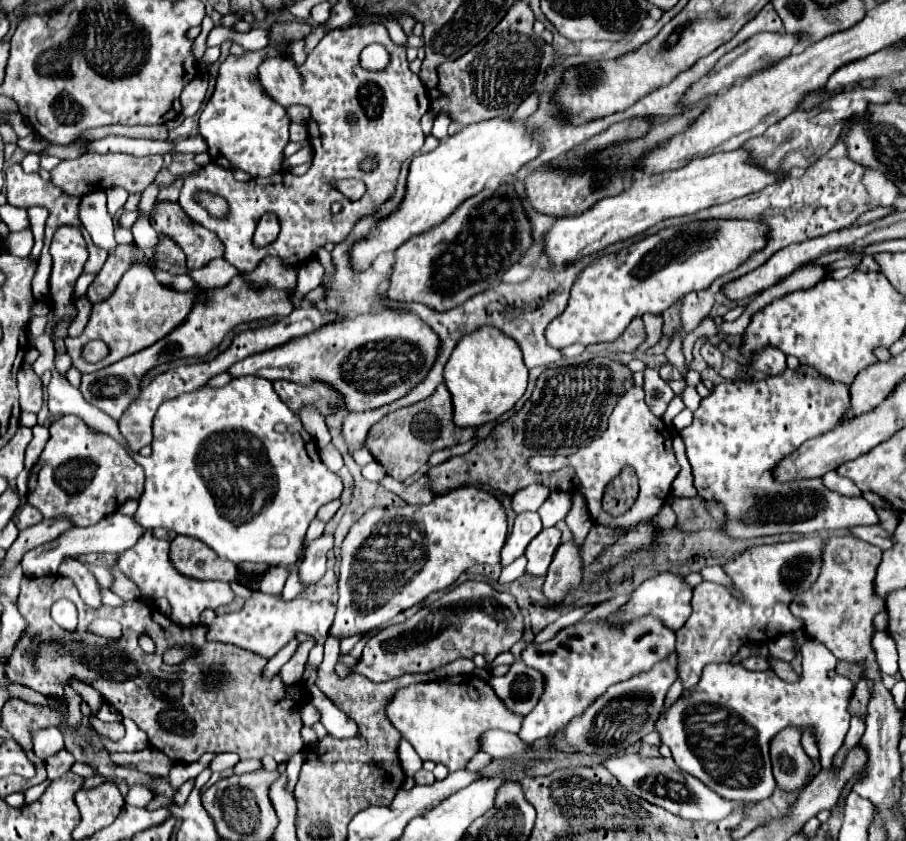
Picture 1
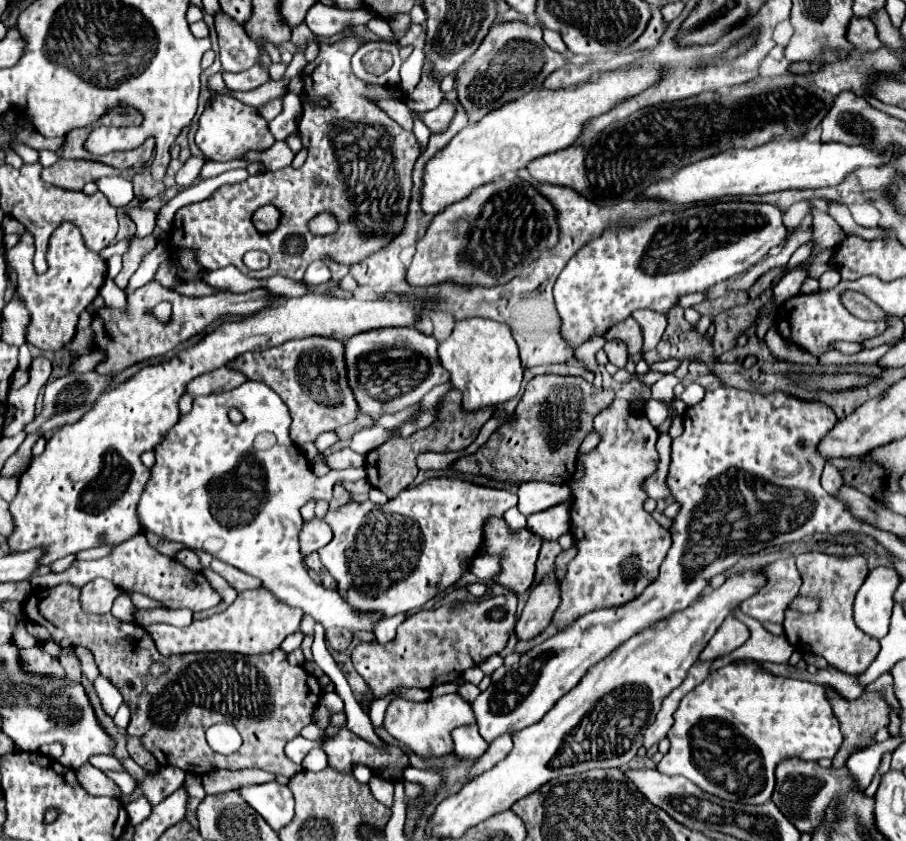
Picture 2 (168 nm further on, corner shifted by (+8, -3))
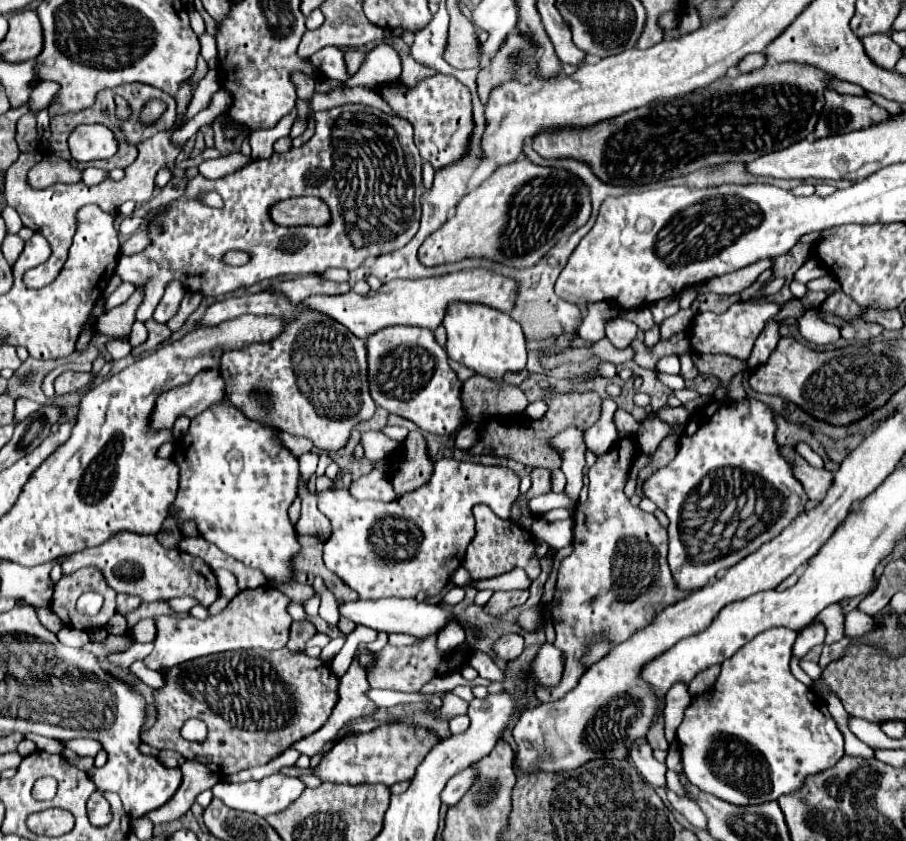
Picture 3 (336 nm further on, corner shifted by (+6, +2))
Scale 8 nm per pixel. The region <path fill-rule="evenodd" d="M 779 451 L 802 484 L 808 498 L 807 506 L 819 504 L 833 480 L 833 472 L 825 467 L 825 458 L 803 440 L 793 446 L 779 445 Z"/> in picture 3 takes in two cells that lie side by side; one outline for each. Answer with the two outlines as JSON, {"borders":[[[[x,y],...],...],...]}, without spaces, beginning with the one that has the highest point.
{"borders":[[[[800,440],[795,445],[796,450],[806,459],[812,466],[816,468],[825,467],[825,458],[820,457],[811,446],[806,443],[806,441]]],[[[779,445],[779,451],[785,462],[790,463],[794,477],[802,484],[808,498],[807,506],[819,504],[832,484],[833,472],[827,467],[812,466],[800,455],[795,445]]]]}

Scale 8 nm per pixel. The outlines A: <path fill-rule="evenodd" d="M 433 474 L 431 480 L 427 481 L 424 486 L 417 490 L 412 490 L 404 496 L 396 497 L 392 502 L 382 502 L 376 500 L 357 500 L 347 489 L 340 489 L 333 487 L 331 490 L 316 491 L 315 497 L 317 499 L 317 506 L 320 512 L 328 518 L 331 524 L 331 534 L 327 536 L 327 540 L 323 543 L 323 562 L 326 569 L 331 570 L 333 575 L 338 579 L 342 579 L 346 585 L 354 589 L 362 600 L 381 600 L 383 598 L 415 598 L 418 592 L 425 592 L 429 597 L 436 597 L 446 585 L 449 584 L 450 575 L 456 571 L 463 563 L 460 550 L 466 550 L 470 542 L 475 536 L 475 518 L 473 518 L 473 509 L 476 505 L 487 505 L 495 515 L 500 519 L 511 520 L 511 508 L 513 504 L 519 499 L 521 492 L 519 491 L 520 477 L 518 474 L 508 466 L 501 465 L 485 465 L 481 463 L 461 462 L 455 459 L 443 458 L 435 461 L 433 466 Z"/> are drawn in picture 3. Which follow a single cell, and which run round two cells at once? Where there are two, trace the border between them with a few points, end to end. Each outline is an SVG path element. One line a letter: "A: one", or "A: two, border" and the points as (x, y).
A: one

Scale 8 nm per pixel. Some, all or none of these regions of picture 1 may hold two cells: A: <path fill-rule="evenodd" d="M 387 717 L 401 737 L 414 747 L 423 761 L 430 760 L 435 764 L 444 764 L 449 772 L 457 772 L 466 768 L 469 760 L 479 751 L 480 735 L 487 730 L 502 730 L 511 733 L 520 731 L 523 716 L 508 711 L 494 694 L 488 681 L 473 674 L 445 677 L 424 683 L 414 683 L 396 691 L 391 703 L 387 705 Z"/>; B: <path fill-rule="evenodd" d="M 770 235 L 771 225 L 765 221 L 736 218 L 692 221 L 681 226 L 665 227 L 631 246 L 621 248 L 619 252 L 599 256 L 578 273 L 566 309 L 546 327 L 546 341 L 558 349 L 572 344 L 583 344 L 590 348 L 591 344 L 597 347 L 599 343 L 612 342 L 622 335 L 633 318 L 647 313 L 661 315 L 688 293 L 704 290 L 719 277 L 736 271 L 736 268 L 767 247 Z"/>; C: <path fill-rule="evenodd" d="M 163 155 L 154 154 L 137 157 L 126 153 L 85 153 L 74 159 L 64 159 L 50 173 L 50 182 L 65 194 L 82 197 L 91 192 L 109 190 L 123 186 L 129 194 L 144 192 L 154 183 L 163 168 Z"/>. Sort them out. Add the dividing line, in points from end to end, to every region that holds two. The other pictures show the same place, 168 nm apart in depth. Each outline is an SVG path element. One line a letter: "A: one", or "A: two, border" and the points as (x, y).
A: one
B: one
C: one

